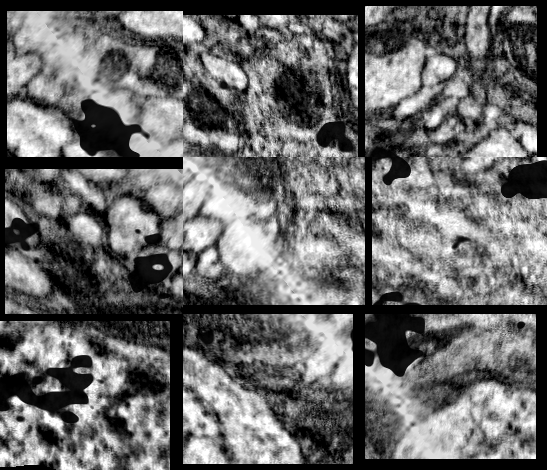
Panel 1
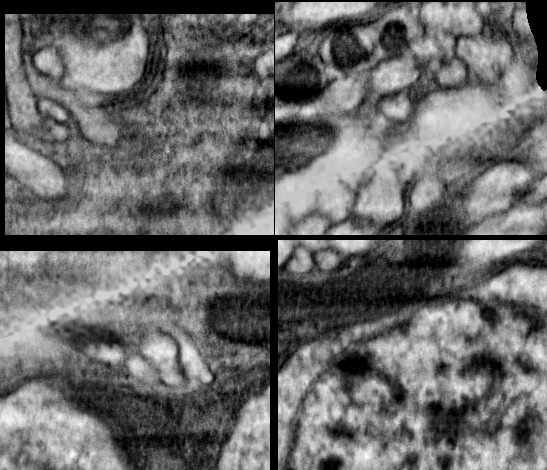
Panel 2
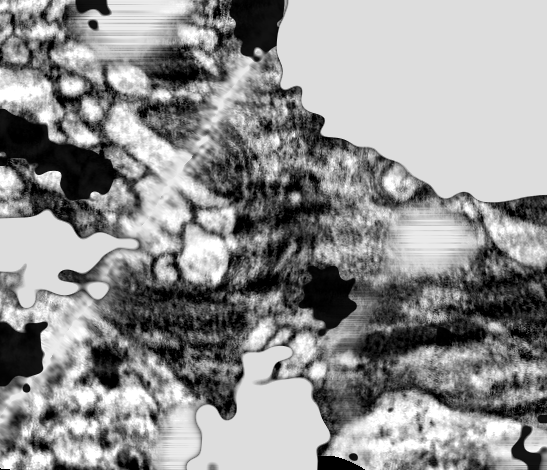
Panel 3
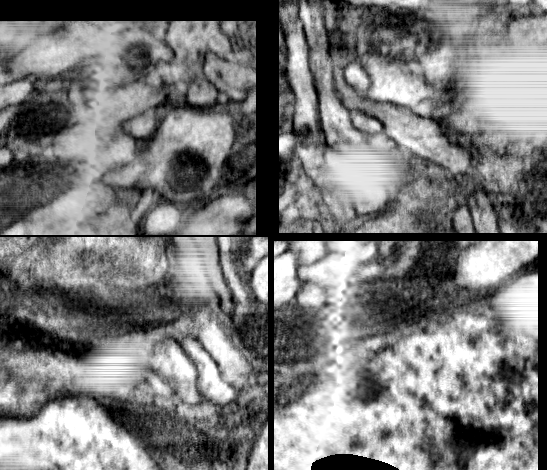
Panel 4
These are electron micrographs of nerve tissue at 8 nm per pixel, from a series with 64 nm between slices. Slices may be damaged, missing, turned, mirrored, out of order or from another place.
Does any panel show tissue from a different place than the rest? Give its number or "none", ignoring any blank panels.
none

